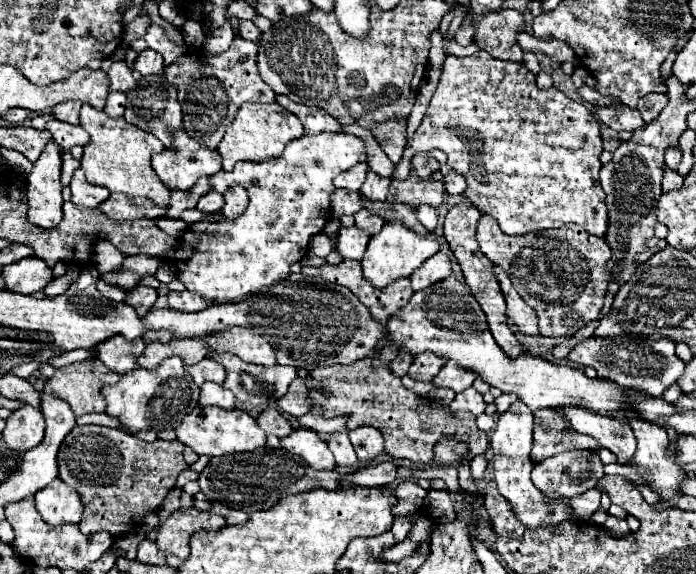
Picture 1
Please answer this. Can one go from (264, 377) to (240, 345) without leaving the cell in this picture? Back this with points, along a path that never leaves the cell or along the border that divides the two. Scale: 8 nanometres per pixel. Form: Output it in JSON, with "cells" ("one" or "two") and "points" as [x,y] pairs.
{"cells":"two","points":[[210,352],[231,352],[232,354],[238,356],[240,360],[258,366],[274,367],[279,365]]}

